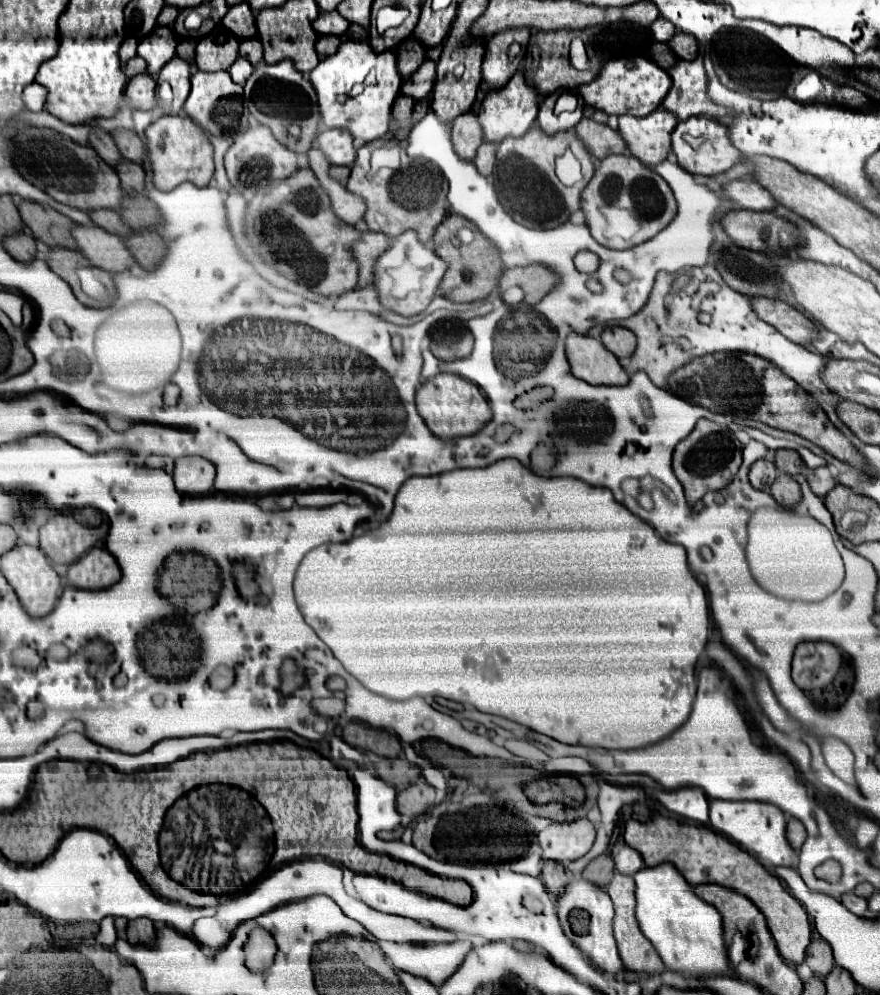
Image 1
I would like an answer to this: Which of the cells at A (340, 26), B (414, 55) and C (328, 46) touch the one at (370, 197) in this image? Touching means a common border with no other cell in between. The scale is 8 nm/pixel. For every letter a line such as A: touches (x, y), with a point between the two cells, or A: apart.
A: apart
B: apart
C: apart

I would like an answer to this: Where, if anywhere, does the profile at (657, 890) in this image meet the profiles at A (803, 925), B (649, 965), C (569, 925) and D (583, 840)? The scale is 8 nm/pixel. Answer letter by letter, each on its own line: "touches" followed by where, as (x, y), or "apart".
A: touches (675, 867)
B: touches (640, 927)
C: apart
D: apart

